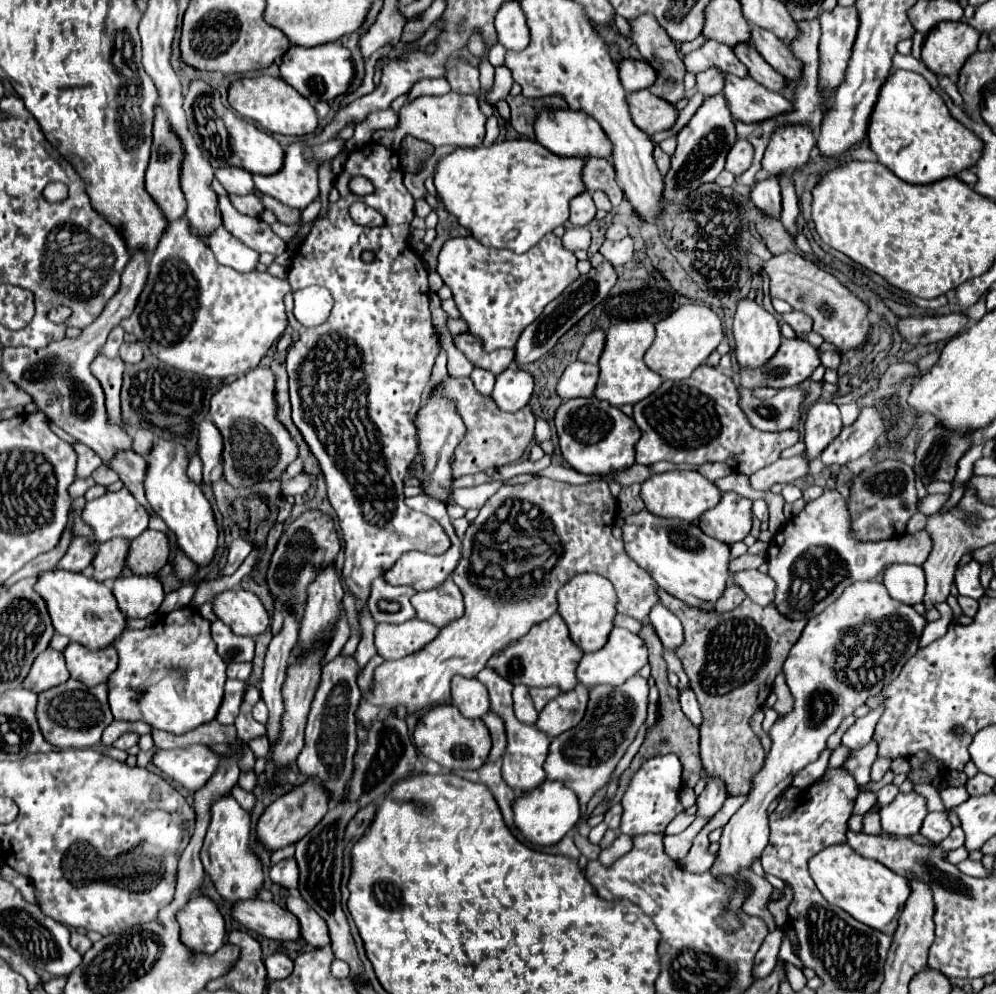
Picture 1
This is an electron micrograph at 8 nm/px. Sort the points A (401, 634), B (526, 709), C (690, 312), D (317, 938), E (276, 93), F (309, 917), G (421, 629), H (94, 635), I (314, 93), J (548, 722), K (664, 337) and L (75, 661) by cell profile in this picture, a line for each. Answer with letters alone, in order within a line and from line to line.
A G
B
C K
D F
E
H
I
J
L

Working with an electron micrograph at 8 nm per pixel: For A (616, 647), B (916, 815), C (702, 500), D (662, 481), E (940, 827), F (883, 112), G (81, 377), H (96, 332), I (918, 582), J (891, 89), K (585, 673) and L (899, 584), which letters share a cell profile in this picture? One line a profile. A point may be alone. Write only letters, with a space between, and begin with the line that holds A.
A K
B
C D
E
F J
G H
I L

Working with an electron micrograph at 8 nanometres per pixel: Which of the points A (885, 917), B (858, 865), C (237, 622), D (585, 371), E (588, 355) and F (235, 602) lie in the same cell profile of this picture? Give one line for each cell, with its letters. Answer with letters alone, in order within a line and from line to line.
A B
C F
D
E

